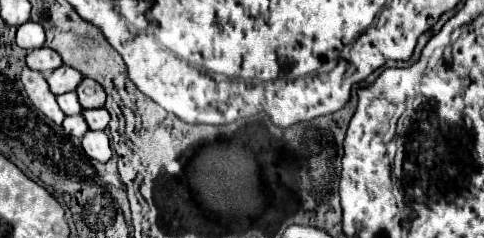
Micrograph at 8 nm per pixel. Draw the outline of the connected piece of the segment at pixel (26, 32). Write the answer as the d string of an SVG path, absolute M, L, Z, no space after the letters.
M26 21L24 25L18 27L16 31L16 43L22 49L38 49L44 45L44 27L34 21Z

